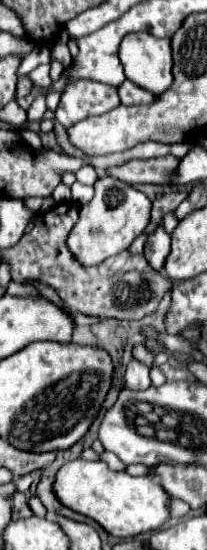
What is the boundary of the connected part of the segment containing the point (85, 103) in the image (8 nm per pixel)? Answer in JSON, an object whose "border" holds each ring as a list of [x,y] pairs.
{"border":[[[78,79],[64,89],[60,105],[56,109],[56,121],[68,129],[90,115],[102,115],[118,105],[120,97],[116,87],[98,81]]]}

